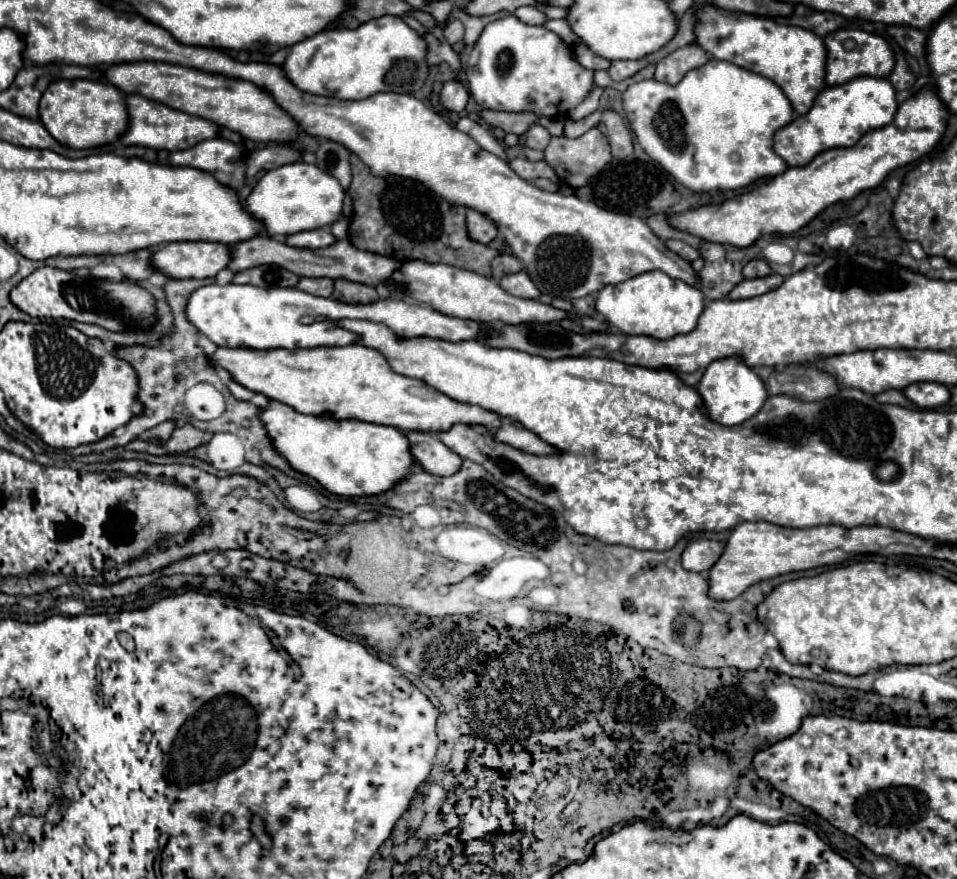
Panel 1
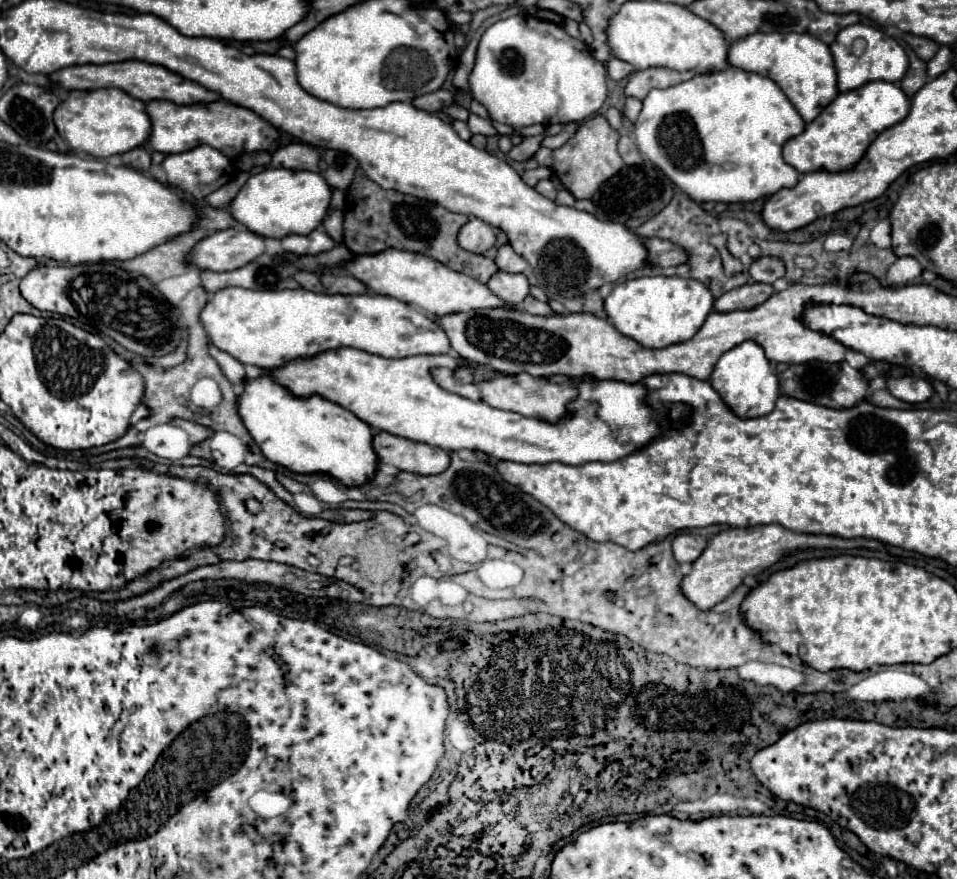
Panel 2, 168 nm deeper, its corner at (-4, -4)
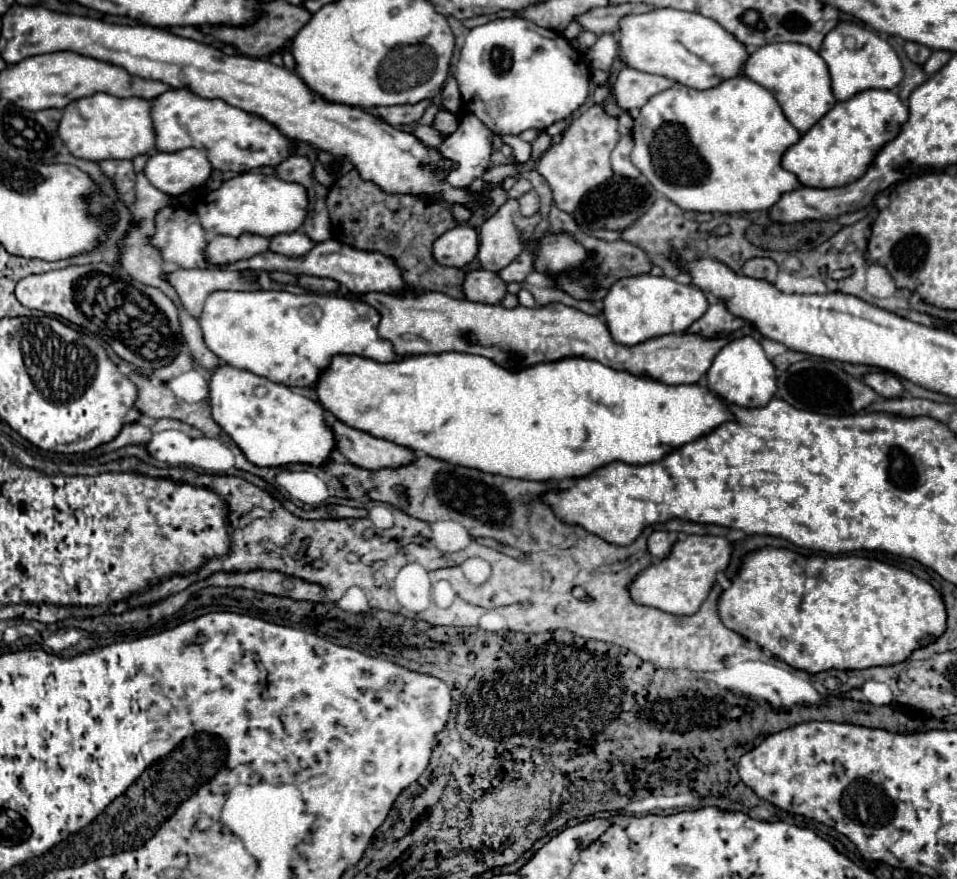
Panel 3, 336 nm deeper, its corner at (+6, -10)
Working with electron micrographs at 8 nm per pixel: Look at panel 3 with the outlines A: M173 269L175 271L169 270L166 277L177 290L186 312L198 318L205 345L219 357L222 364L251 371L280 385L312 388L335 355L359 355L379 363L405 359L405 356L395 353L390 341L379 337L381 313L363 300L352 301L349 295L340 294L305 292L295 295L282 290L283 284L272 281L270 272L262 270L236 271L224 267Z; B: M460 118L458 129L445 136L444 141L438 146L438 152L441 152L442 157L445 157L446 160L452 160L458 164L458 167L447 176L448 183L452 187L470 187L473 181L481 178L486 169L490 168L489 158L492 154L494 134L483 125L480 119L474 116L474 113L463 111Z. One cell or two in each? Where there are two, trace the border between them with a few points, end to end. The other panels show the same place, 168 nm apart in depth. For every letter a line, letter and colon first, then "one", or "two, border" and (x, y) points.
A: two, border (281, 290), (214, 290), (204, 300), (198, 318)
B: one

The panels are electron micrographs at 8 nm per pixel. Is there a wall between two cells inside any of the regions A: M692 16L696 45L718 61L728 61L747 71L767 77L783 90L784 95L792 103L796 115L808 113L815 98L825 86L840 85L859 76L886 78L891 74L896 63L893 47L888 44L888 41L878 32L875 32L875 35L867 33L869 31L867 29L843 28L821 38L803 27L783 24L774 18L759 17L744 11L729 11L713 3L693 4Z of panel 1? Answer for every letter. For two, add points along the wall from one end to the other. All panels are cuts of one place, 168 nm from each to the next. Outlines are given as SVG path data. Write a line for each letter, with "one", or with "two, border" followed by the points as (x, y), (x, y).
A: two, border (823, 38), (826, 51), (823, 77), (826, 85)

